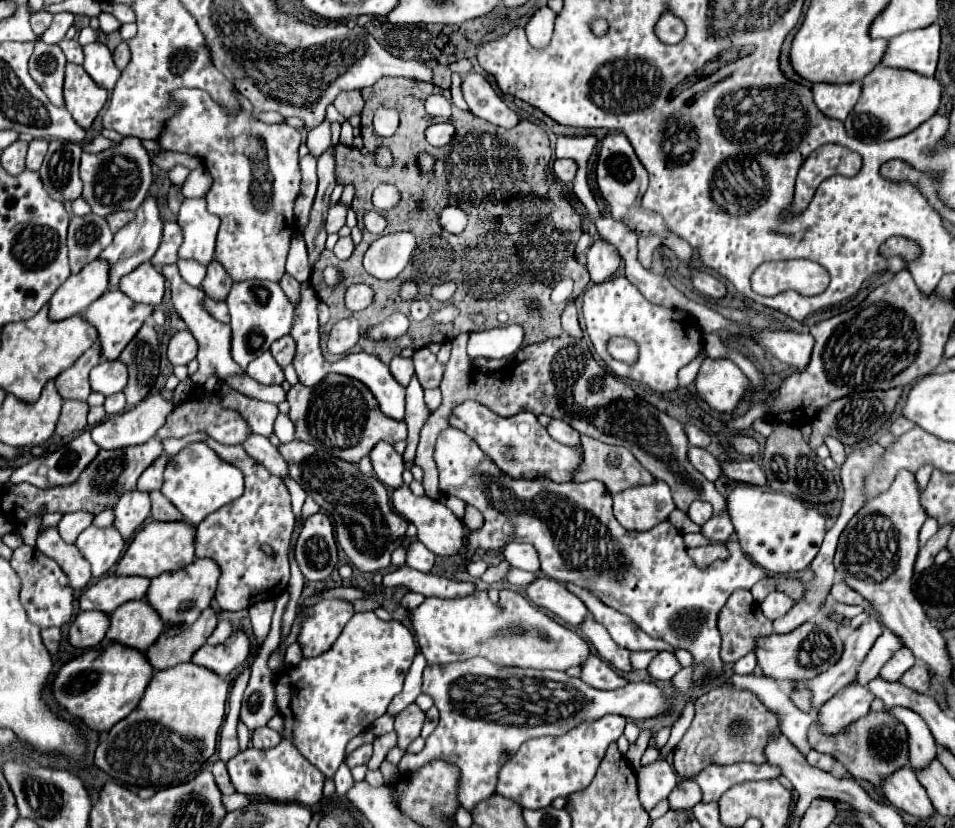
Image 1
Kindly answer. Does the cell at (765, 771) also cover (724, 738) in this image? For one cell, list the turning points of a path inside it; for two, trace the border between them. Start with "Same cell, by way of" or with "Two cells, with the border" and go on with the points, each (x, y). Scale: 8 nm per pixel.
Two cells, with the border (694, 780), (707, 766), (730, 766), (733, 764), (738, 764), (739, 762), (750, 762), (753, 764), (766, 763)

